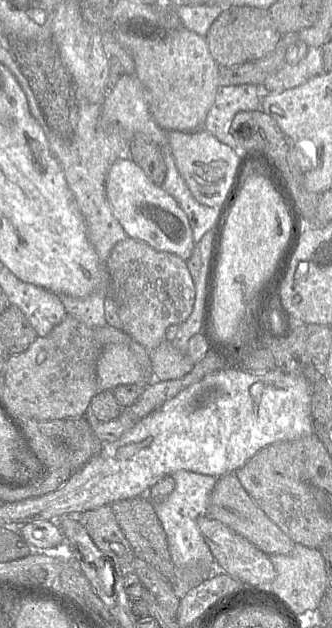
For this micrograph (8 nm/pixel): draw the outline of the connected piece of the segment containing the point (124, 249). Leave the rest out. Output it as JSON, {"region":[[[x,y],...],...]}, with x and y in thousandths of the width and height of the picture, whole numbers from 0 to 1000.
{"region":[[[380,377],[337,396],[319,419],[328,470],[337,470],[355,492],[367,524],[443,557],[470,554],[494,540],[500,525],[524,516],[551,514],[575,500],[587,479],[587,454],[545,409],[461,396],[443,387]]]}

